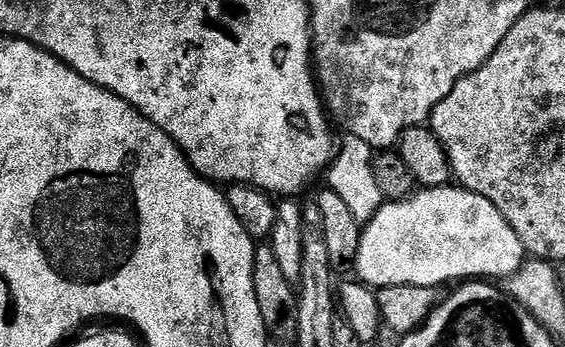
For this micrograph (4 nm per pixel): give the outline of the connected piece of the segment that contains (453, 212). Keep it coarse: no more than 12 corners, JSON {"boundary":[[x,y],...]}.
{"boundary":[[459,186],[385,202],[354,269],[373,290],[507,278],[524,244]]}

